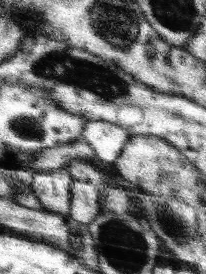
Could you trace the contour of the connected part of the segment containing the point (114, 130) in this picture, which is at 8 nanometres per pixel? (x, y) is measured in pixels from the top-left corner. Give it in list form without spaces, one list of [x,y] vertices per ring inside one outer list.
[[[88,121],[80,139],[94,150],[96,157],[111,166],[130,140],[130,132],[106,121]]]

